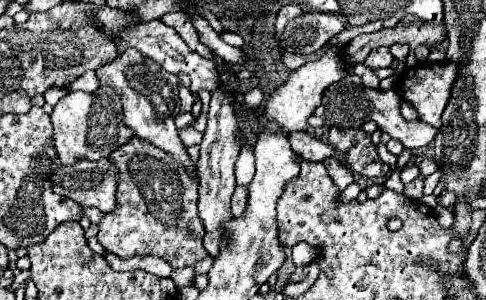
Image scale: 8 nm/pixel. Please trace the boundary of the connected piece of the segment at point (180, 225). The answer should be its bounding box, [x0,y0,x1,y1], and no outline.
[98,137,208,269]

